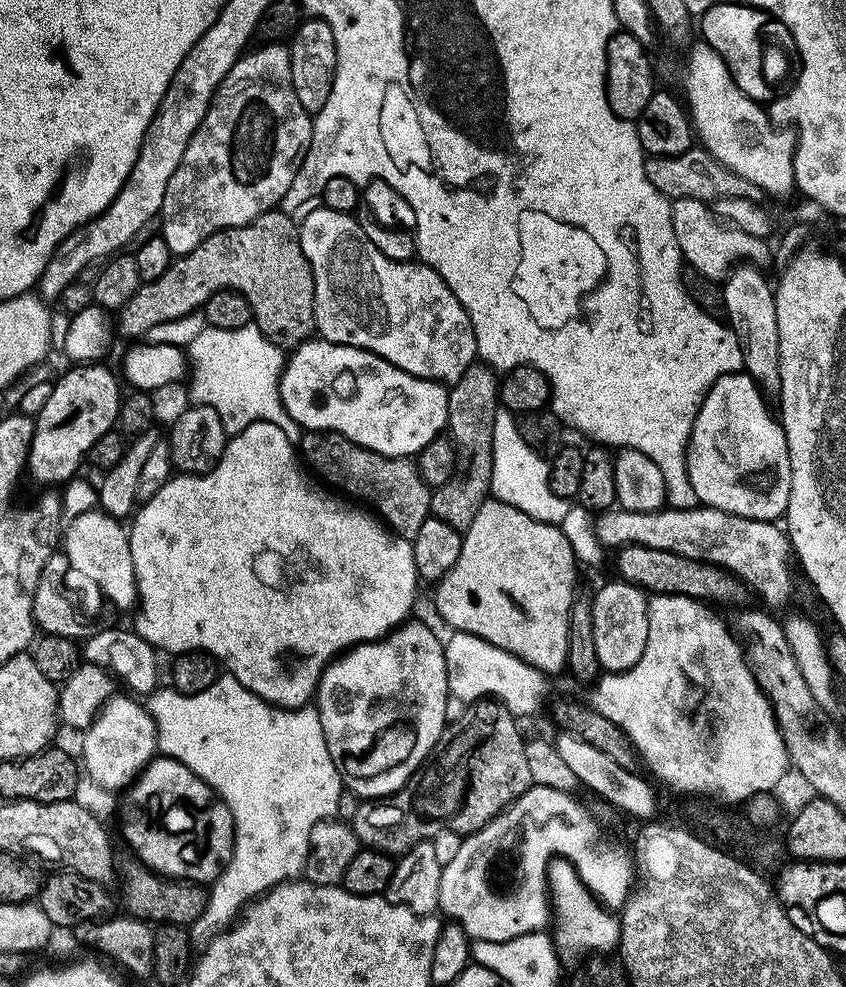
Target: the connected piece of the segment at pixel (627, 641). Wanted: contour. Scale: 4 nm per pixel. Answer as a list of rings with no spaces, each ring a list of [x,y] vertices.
[[[613,579],[613,584],[604,584],[592,596],[594,610],[594,650],[605,673],[625,672],[634,667],[642,650],[646,650],[648,637],[648,602],[645,589],[635,584],[625,584]]]

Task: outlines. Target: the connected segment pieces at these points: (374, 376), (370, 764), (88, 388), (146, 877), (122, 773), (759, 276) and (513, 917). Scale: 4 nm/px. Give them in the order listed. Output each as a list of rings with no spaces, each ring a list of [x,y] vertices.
[[[323,338],[305,340],[287,357],[280,378],[280,396],[284,408],[288,411],[289,418],[301,429],[314,432],[337,432],[339,436],[345,436],[350,442],[374,450],[383,456],[415,457],[416,453],[422,451],[434,437],[445,431],[448,423],[448,388],[445,385],[438,384],[435,380],[423,380],[417,376],[411,376],[409,372],[402,371],[398,366],[391,364],[389,360],[375,356],[367,348],[352,348],[348,344],[331,344],[329,340]]]
[[[416,618],[409,619],[400,627],[392,629],[387,636],[380,640],[367,640],[365,644],[355,645],[349,648],[347,652],[337,656],[321,672],[314,697],[314,707],[316,713],[320,715],[326,746],[330,750],[330,758],[338,762],[343,787],[368,802],[376,802],[381,798],[393,796],[419,770],[421,762],[432,753],[432,747],[440,741],[440,735],[444,732],[446,721],[449,719],[448,704],[450,705],[450,693],[448,691],[446,658],[444,657],[444,646],[441,637],[436,637],[426,625],[419,624]]]
[[[100,362],[72,366],[72,369],[52,384],[46,406],[34,418],[32,445],[28,451],[27,475],[44,486],[63,485],[81,470],[84,455],[117,423],[120,415],[121,381]]]
[[[135,858],[119,861],[118,876],[121,881],[124,879],[124,904],[129,908],[127,911],[133,917],[156,926],[162,924],[191,926],[196,923],[202,910],[206,910],[208,905],[208,888],[203,883],[161,876]]]
[[[113,695],[112,699],[96,713],[95,720],[83,733],[83,771],[87,779],[89,776],[94,783],[101,784],[104,788],[123,789],[131,784],[133,779],[148,767],[158,752],[156,724],[152,720],[152,715],[139,699],[128,696]]]
[[[749,263],[736,264],[726,279],[724,287],[724,312],[726,323],[742,346],[743,371],[751,376],[768,394],[780,390],[780,351],[778,350],[778,310],[773,285],[759,267]]]
[[[491,823],[480,840],[472,840],[465,835],[459,841],[453,858],[443,865],[442,886],[438,890],[439,911],[445,912],[449,921],[470,930],[472,940],[506,942],[522,934],[545,931],[554,916],[548,880],[536,880],[536,884],[516,884],[516,888],[500,892],[500,888],[492,888],[492,884],[484,884],[484,876],[488,876],[488,872],[496,872],[496,868],[504,868],[504,864],[500,864],[500,836],[492,832]]]

